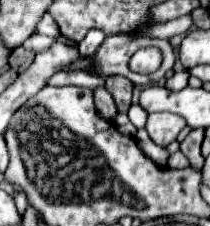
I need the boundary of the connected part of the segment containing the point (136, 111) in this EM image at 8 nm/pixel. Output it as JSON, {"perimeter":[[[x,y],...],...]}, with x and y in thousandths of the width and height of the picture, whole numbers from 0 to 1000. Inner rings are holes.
{"perimeter":[[[657,456],[619,473],[619,491],[610,491],[610,518],[619,518],[619,535],[629,535],[629,544],[638,544],[657,571],[695,562],[695,527],[705,527],[705,500],[695,500],[695,482],[676,482]]]}

